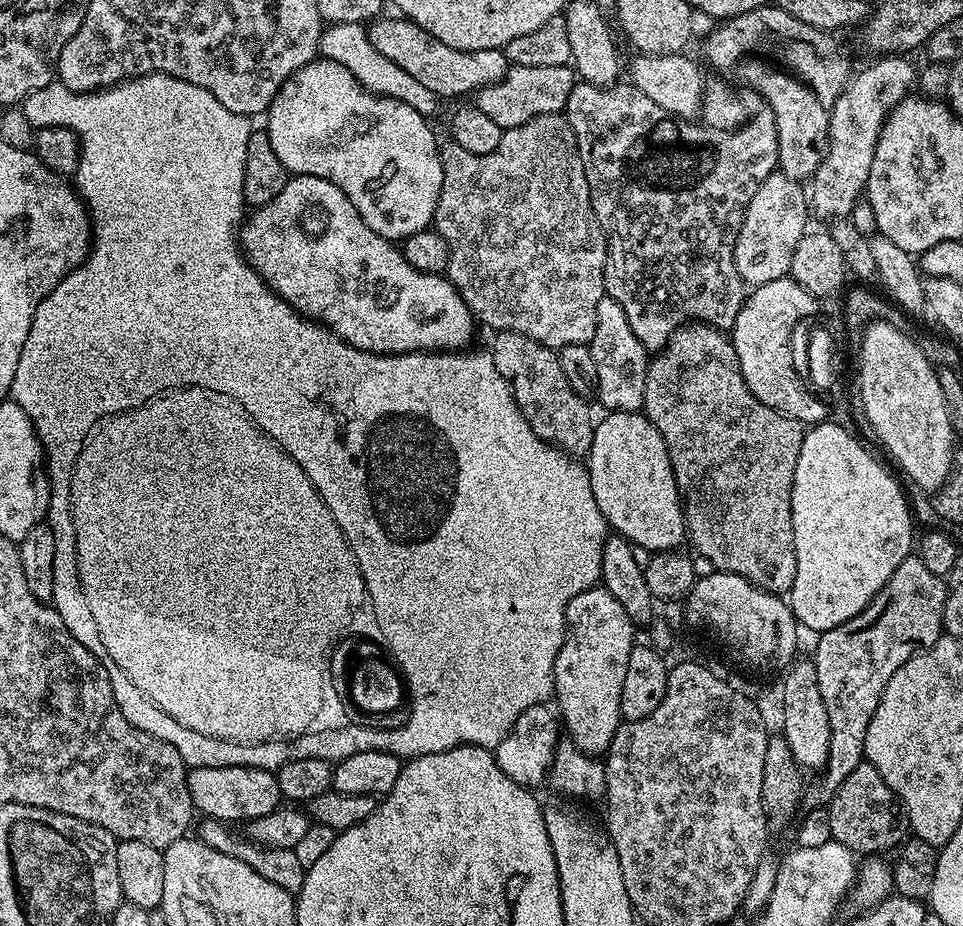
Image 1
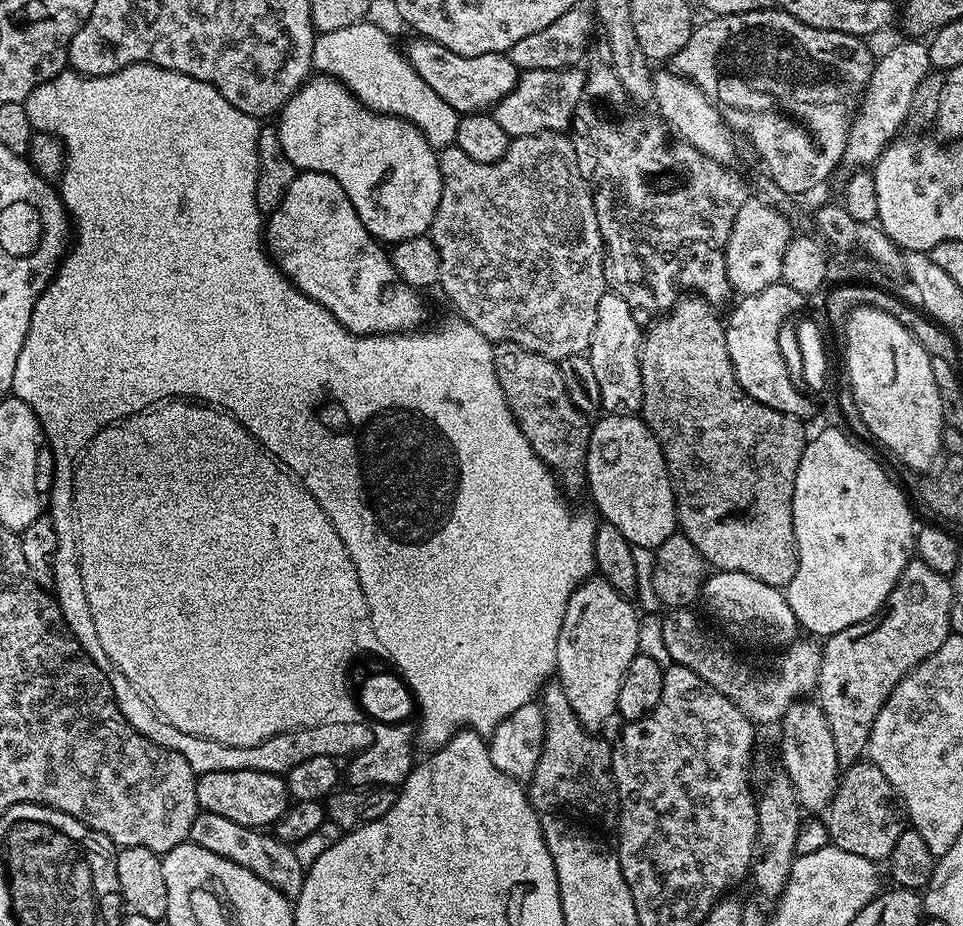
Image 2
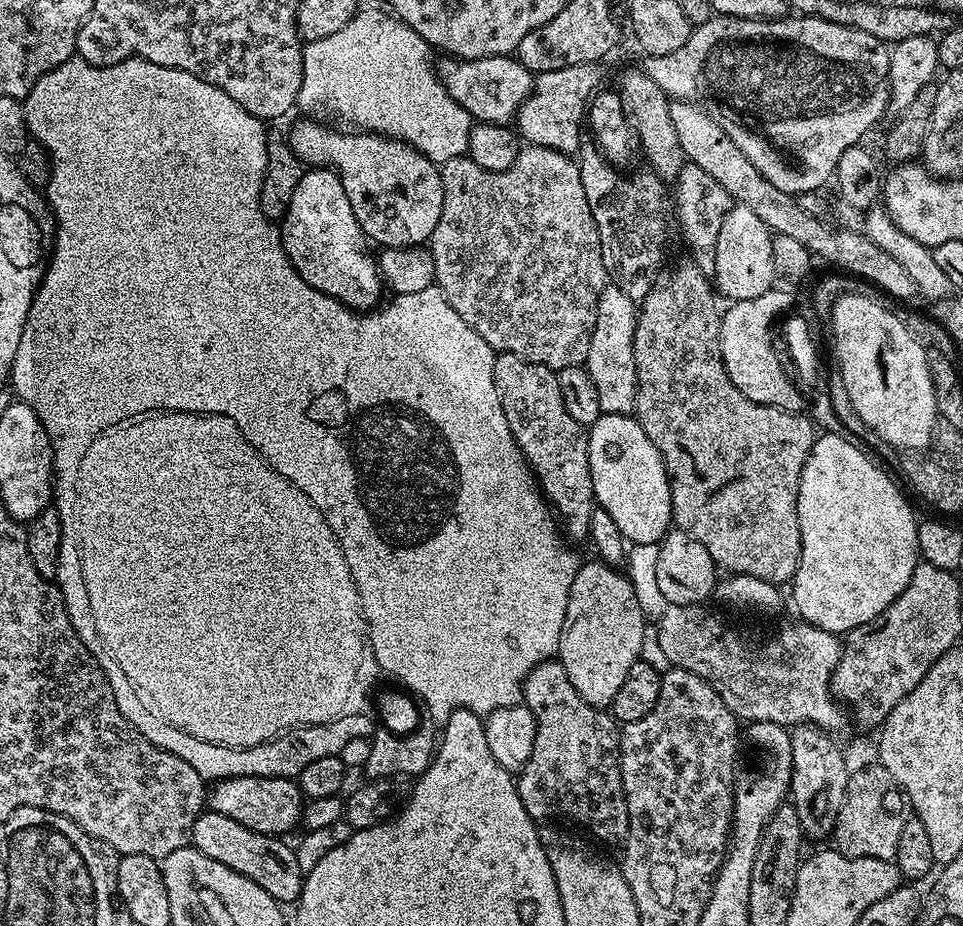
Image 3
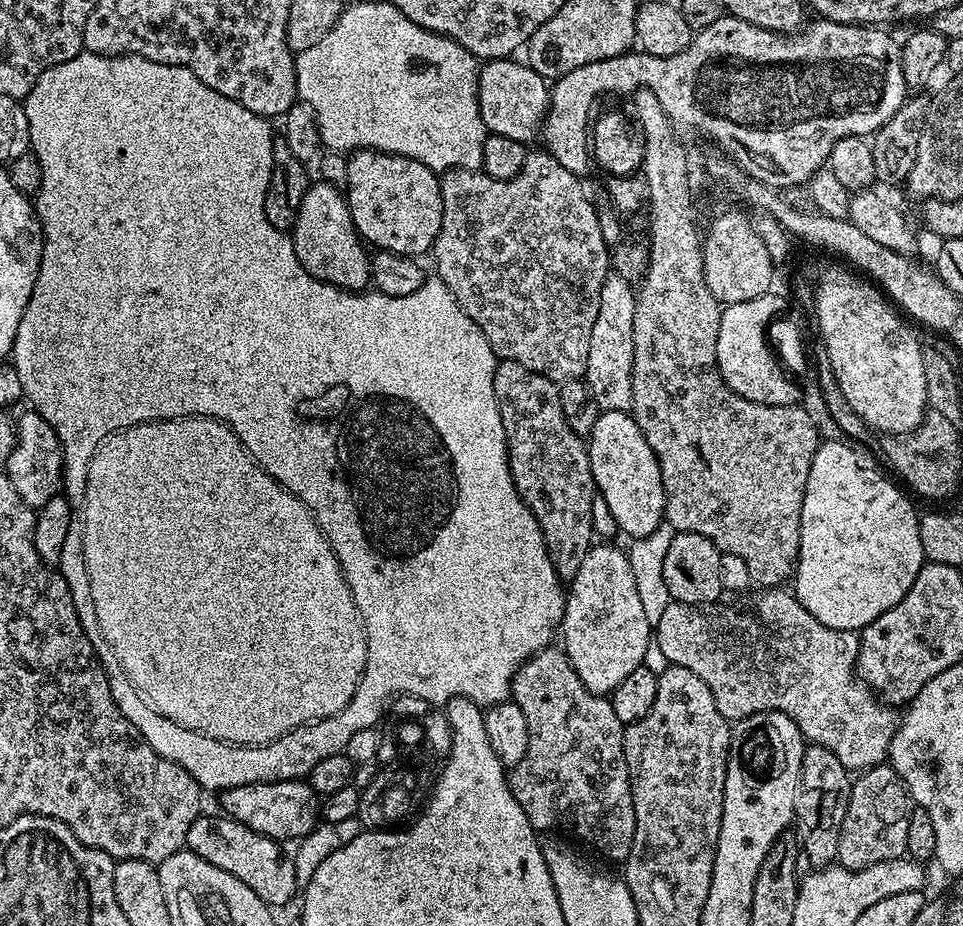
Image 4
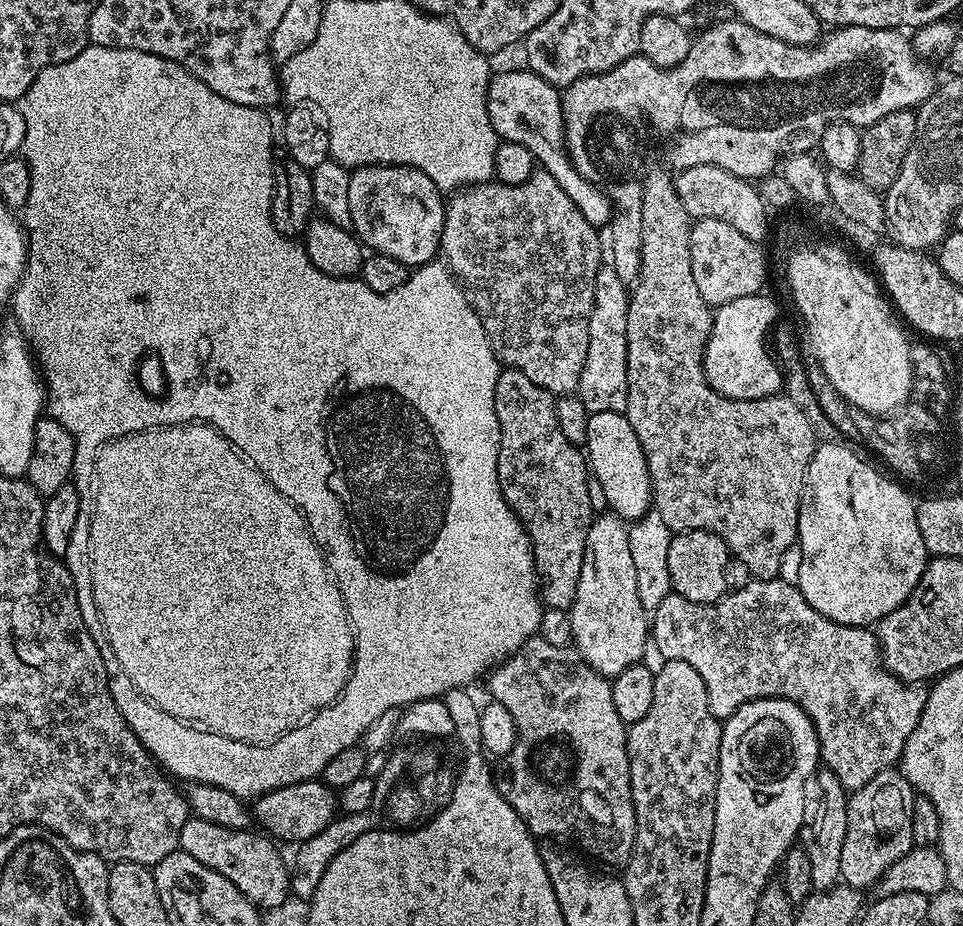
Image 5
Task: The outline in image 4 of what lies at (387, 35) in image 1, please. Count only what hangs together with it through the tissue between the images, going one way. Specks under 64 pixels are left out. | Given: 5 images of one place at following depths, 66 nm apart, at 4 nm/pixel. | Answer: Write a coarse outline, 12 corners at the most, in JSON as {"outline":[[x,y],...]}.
{"outline":[[516,58],[480,64],[478,106],[493,136],[531,145],[550,88]]}

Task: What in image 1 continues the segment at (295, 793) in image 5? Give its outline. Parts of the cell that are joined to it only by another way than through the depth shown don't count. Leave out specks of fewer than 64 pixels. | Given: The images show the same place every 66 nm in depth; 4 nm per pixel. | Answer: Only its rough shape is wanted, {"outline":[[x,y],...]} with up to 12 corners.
{"outline":[[206,766],[188,773],[192,807],[217,822],[281,807],[275,772]]}

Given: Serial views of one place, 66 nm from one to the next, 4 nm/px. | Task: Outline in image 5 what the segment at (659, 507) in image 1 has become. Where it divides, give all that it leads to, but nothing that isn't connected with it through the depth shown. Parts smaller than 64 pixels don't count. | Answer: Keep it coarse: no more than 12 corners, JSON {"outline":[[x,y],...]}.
{"outline":[[593,412],[586,459],[625,522],[653,507],[642,442],[622,412]]}

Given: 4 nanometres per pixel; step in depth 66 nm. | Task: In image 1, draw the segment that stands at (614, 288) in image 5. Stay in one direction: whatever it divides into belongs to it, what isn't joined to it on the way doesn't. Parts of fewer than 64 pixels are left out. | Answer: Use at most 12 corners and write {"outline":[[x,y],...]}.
{"outline":[[598,302],[590,347],[598,400],[640,412],[650,353],[626,310]]}

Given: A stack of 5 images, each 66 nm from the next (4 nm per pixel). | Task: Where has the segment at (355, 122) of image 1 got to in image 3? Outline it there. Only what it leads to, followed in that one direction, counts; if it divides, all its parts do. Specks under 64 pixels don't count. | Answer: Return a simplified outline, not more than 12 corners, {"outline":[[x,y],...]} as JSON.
{"outline":[[316,118],[294,154],[335,170],[369,241],[424,246],[442,178],[402,140]]}

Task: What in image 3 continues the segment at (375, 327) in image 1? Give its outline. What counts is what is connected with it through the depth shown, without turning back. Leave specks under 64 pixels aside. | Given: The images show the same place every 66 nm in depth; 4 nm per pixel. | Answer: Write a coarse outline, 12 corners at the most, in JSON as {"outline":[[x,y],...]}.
{"outline":[[305,171],[278,224],[294,270],[347,308],[386,285],[339,175]]}

